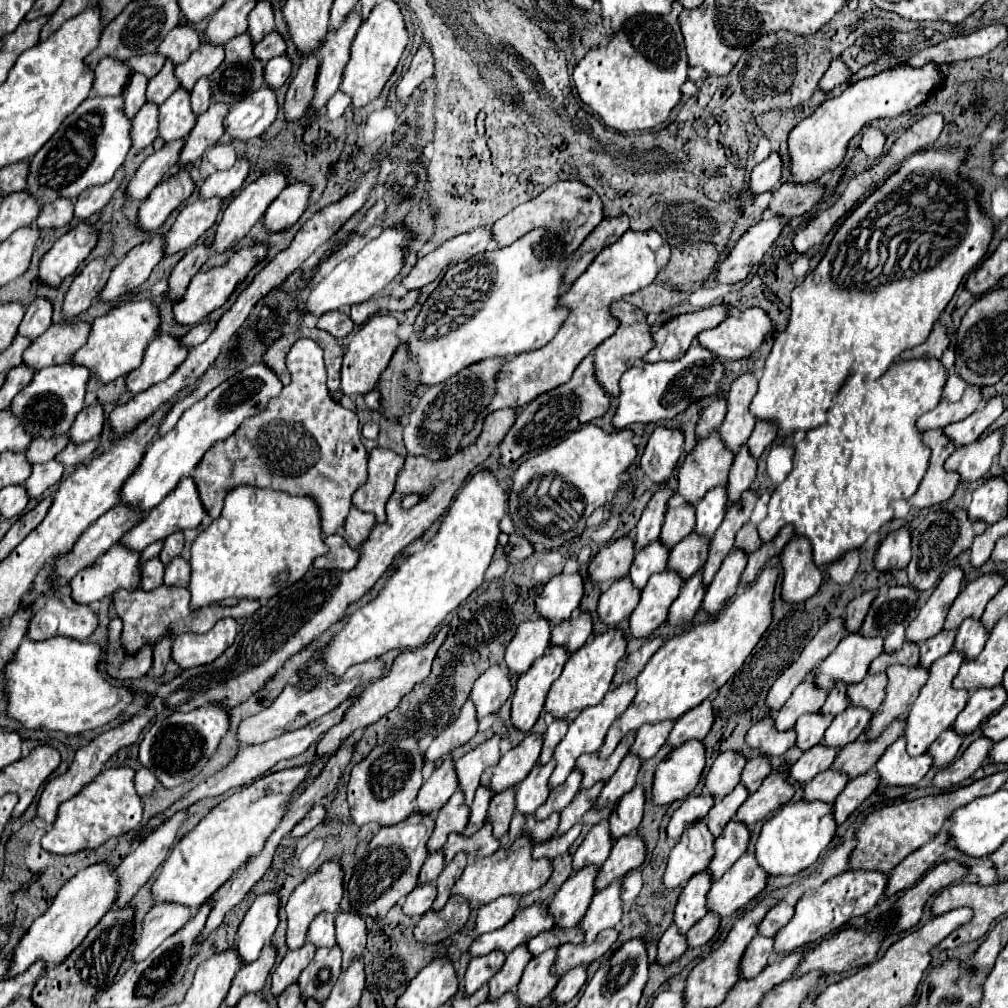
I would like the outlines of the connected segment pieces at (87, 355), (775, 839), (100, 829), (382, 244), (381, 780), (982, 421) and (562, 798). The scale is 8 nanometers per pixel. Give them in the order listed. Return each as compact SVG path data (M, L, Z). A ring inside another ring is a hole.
M148 300L124 302L106 316L100 316L92 322L88 342L72 356L70 364L86 366L90 370L90 376L96 376L102 384L114 382L116 378L126 376L140 366L146 346L156 336L158 322L158 310Z
M796 802L786 804L778 814L764 822L762 832L756 840L756 862L768 876L798 874L812 866L820 852L830 844L836 832L836 822L832 818L832 804L824 802Z
M132 768L102 770L80 794L60 806L56 822L42 838L42 848L54 854L78 854L82 850L94 850L106 840L138 828L142 820L142 798L134 786L134 774Z
M386 228L378 238L370 240L356 256L350 256L342 262L338 262L308 294L306 300L302 300L298 304L300 312L304 314L312 314L316 318L320 318L324 312L330 310L340 310L342 306L352 306L358 302L366 302L370 298L374 298L378 292L382 292L392 280L394 276L400 272L402 268L402 248L408 242L408 232L406 228L398 230L398 228Z
M402 738L398 742L384 742L374 748L362 762L352 768L348 782L348 804L352 812L352 822L356 826L390 826L400 824L416 810L416 794L422 786L422 754L418 752L418 742L414 738Z
M998 394L996 398L992 398L988 404L984 404L984 408L976 410L974 414L970 414L968 418L954 422L950 426L944 428L944 434L948 438L954 440L956 446L966 446L972 444L980 438L980 434L1004 412L1004 396Z
M574 770L562 786L558 786L556 790L550 792L548 800L536 810L534 818L536 818L536 820L546 820L552 812L562 812L562 810L574 800L574 796L578 794L578 790L580 790L580 780L582 780L582 772Z

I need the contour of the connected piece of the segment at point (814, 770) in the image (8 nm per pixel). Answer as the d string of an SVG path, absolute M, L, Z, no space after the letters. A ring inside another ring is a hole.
M822 744L806 750L800 756L800 760L790 766L790 778L794 782L802 782L802 784L810 782L818 772L824 772L832 766L836 754L838 754L836 748L826 748Z

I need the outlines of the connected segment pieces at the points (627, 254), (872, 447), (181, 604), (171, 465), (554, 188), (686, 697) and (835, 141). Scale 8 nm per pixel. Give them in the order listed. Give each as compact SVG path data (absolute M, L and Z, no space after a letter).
M628 230L620 236L620 240L612 242L608 248L602 248L602 252L588 266L588 270L580 278L576 278L572 288L562 298L562 302L570 306L568 320L562 324L558 334L548 342L548 346L532 352L524 352L504 364L502 372L498 374L498 390L494 400L480 414L480 420L476 422L472 434L462 440L462 446L468 446L478 438L482 430L482 418L486 414L500 408L524 406L532 402L536 396L540 396L542 392L548 392L564 384L566 380L570 380L576 366L596 346L600 346L606 338L610 338L616 332L618 320L610 312L612 304L616 300L622 300L624 296L634 294L644 286L650 286L656 280L660 268L666 268L668 260L670 260L670 244L658 232L652 230L648 232Z
M926 358L898 362L874 382L856 382L850 378L836 396L834 406L828 410L826 424L808 430L806 438L796 444L792 472L780 486L776 486L768 502L768 516L758 524L762 542L774 540L780 528L790 524L794 526L794 534L808 538L814 564L824 570L842 554L860 548L870 534L890 522L894 516L892 504L896 500L908 500L928 470L930 450L922 444L922 436L916 430L916 420L936 408L942 396L944 380L946 372L940 360Z
M158 586L150 592L144 592L142 588L134 592L118 590L114 594L116 602L116 612L124 620L124 632L122 632L122 646L128 648L128 652L136 652L138 648L144 646L144 642L156 642L164 634L182 634L182 632L194 632L194 634L204 634L208 632L220 618L242 618L252 612L256 612L261 604L258 600L240 600L236 606L220 606L220 604L210 604L200 610L190 608L190 594L182 586Z
M264 362L242 368L236 376L232 376L232 380L226 380L224 384L214 388L204 400L188 408L166 436L152 440L140 466L122 486L124 500L144 512L158 506L182 478L194 472L196 464L200 464L212 444L232 436L232 432L236 432L236 428L240 428L244 420L256 416L256 412L262 412L268 406L268 400L276 398L282 388L284 386L280 384L276 372L272 372L272 368L268 368Z
M560 180L552 184L548 190L544 190L542 194L538 194L536 198L520 204L504 218L500 218L492 226L492 232L500 246L508 246L534 228L546 228L552 230L552 234L560 234L568 246L566 252L572 254L584 242L584 238L602 222L602 218L604 218L604 204L600 196L596 196L594 188L588 188L578 180Z
M764 568L760 576L742 594L738 594L716 620L694 626L692 630L664 642L664 646L652 656L648 666L636 678L636 698L632 700L628 712L624 712L624 716L608 730L598 756L608 758L630 730L638 730L644 724L678 720L682 714L696 708L706 698L712 698L714 690L720 690L728 678L744 664L746 656L770 626L770 604L776 580L778 570Z
M900 64L876 76L858 80L850 84L840 96L828 98L812 116L804 118L790 132L790 138L788 138L790 158L792 158L792 164L790 164L792 178L790 180L806 184L838 168L842 160L846 158L850 140L866 124L880 120L880 118L902 116L908 110L924 104L930 98L930 94L934 94L942 86L944 78L948 76L950 66L952 64L940 64L940 68L936 68L936 64L926 64L924 68L904 68L904 64Z

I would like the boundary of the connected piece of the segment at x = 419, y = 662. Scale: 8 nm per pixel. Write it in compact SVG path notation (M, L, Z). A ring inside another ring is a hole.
M444 626L444 628L440 628L440 632L436 634L436 638L434 638L432 642L428 642L428 644L424 644L424 646L420 646L420 648L414 648L414 650L404 650L404 652L396 658L396 662L390 666L388 674L382 676L380 680L370 682L370 684L364 688L364 692L360 694L360 698L356 700L356 704L346 712L344 720L342 720L338 726L330 728L330 730L322 736L322 740L318 742L318 756L336 752L338 746L340 746L348 736L352 736L356 730L374 724L374 722L380 720L384 714L388 714L390 710L394 710L404 694L408 694L418 682L422 682L424 678L430 676L432 660L436 658L436 652L440 650L440 644L444 644L446 636L448 636L448 628Z

